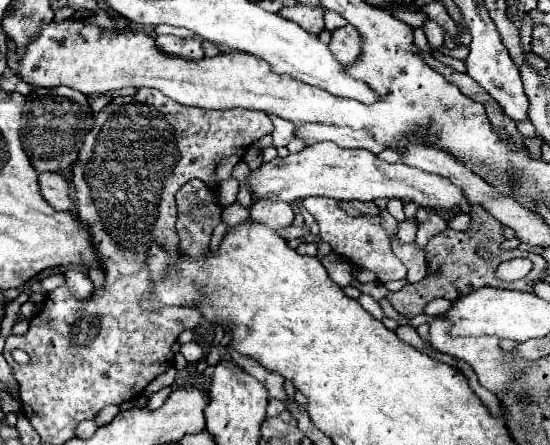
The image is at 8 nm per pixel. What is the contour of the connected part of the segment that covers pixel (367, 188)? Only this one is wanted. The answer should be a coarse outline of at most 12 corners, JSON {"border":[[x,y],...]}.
{"border":[[317,142],[247,176],[261,200],[411,198],[459,210],[447,178]]}

